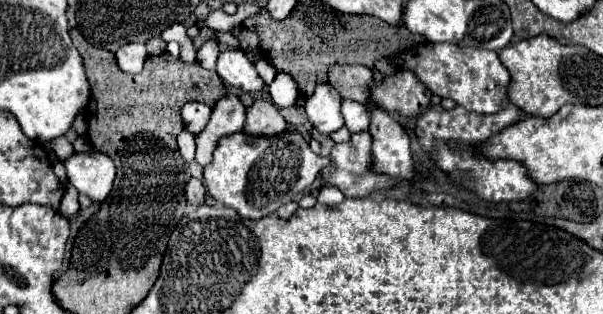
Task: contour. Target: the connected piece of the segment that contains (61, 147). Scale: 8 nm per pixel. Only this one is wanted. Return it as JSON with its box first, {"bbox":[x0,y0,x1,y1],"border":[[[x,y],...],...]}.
{"bbox":[46,137,74,161],"border":[[[60,137],[60,139],[56,139],[50,147],[46,147],[50,153],[54,153],[60,161],[66,161],[70,155],[74,155],[74,147],[72,147],[72,143],[66,139],[66,137]]]}

